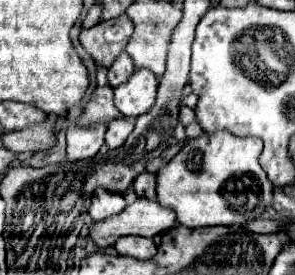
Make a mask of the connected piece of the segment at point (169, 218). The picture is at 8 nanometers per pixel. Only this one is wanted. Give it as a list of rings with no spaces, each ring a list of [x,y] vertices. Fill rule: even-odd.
[[[139,197],[135,203],[127,205],[119,215],[91,223],[89,237],[99,247],[111,247],[119,237],[139,235],[155,237],[175,225],[175,213],[163,209],[157,201]]]

